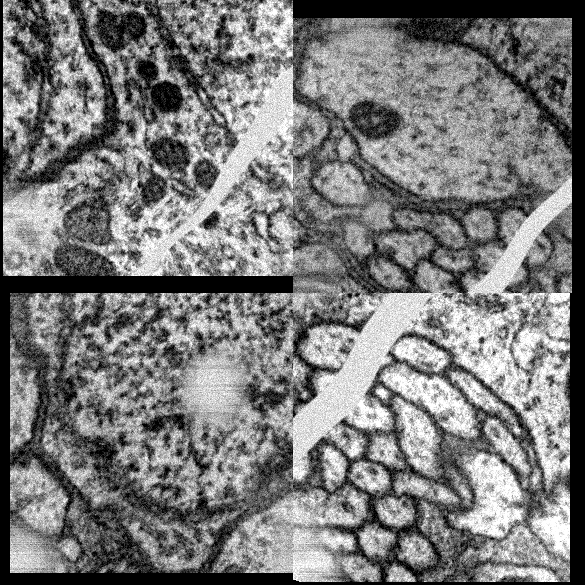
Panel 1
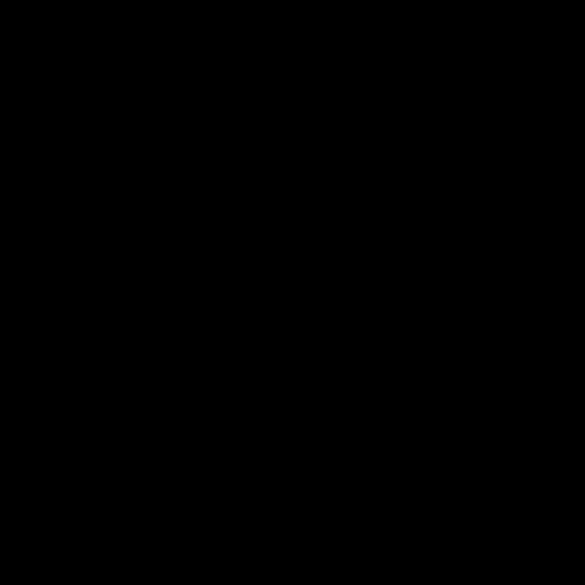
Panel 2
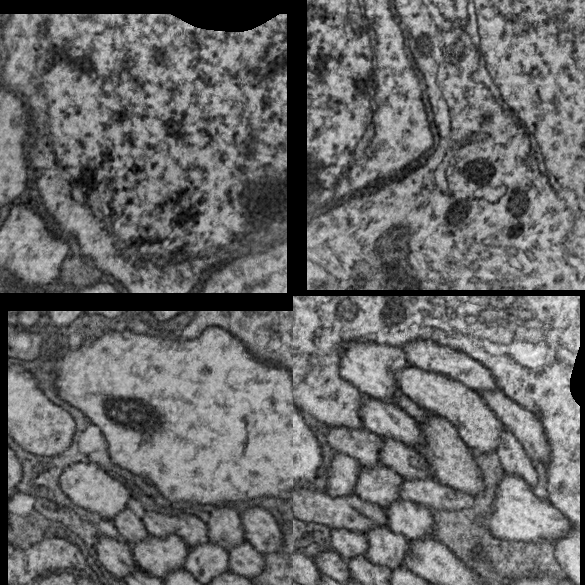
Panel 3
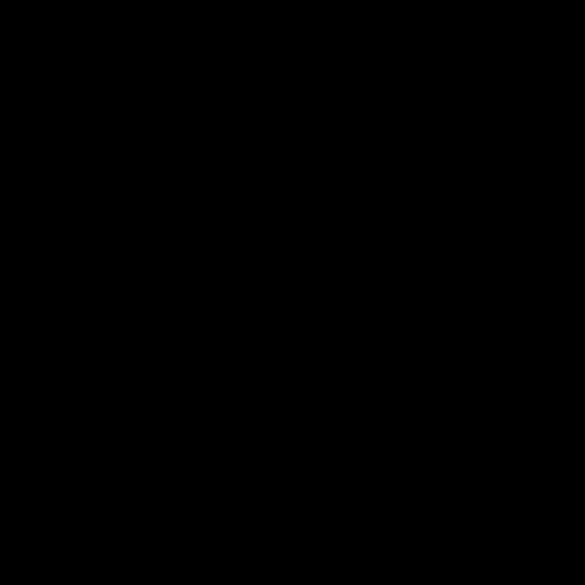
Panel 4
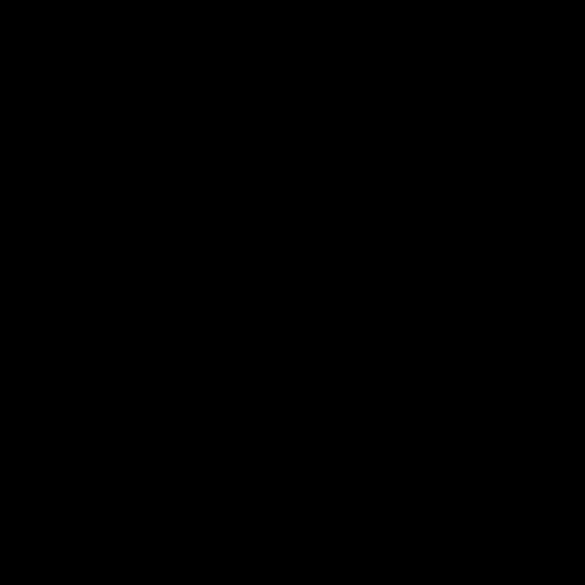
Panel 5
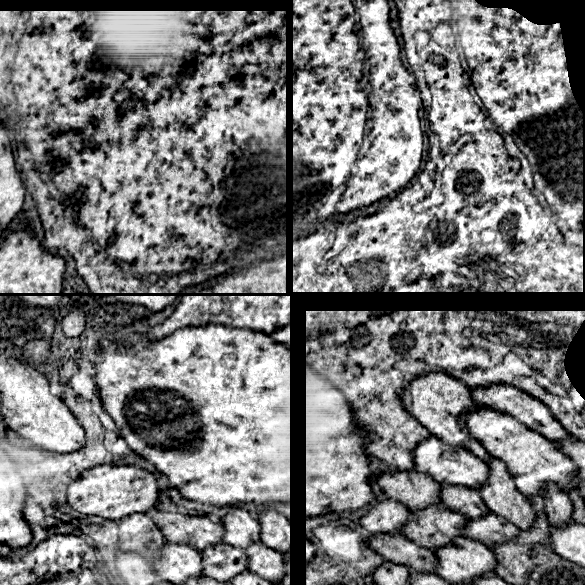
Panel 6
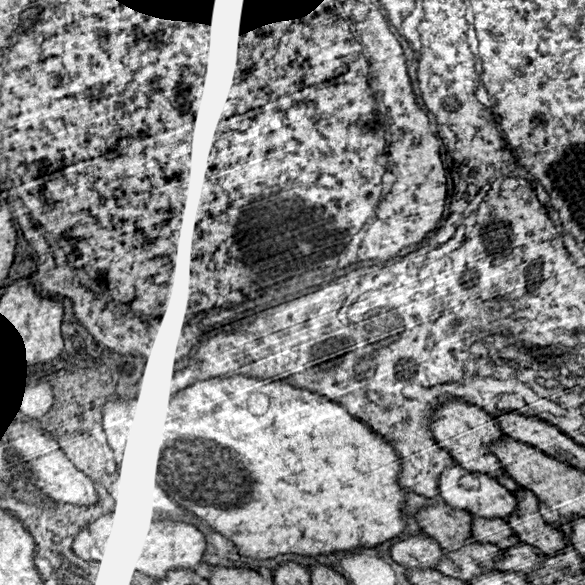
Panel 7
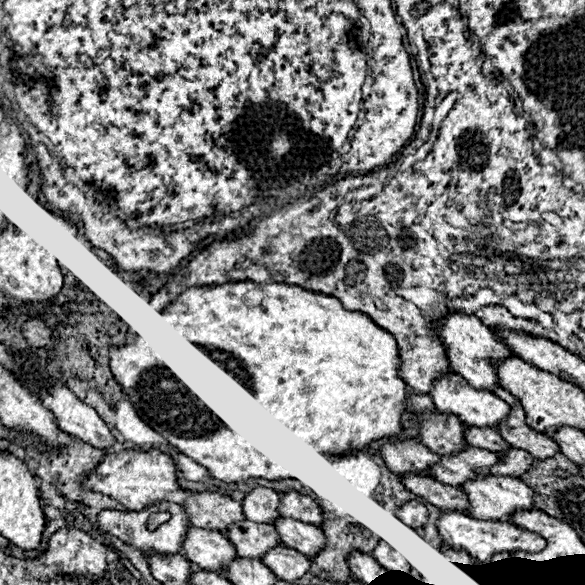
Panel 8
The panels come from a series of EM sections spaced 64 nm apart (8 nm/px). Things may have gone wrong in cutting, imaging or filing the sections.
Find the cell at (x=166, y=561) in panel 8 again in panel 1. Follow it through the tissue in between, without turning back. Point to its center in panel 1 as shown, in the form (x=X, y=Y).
(x=359, y=241)

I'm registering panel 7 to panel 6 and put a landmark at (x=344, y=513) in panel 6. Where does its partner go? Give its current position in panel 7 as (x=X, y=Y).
(x=368, y=543)

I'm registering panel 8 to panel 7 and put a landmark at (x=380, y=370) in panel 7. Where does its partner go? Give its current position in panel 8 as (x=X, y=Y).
(x=371, y=270)

